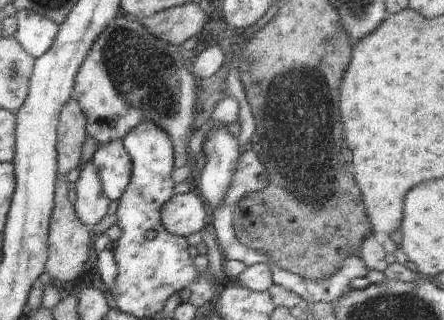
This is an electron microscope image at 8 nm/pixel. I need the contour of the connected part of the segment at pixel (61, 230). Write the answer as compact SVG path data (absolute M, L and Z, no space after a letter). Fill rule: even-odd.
M63 176L56 178L55 206L51 214L51 224L49 224L49 234L47 238L47 264L45 271L49 272L51 278L60 280L65 285L78 278L85 263L89 260L89 246L91 246L91 229L85 228L80 220L77 220L75 209L69 200L68 179Z

